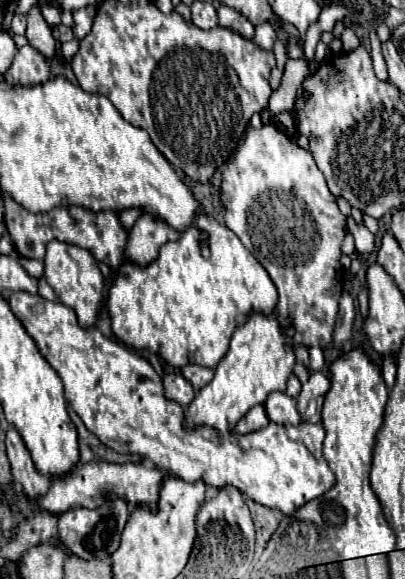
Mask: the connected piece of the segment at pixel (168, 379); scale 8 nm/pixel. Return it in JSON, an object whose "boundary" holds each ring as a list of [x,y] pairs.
{"boundary":[[[179,373],[165,375],[163,377],[163,389],[165,389],[165,399],[175,401],[181,407],[187,407],[195,395],[195,389],[191,387],[191,383],[185,381]]]}

